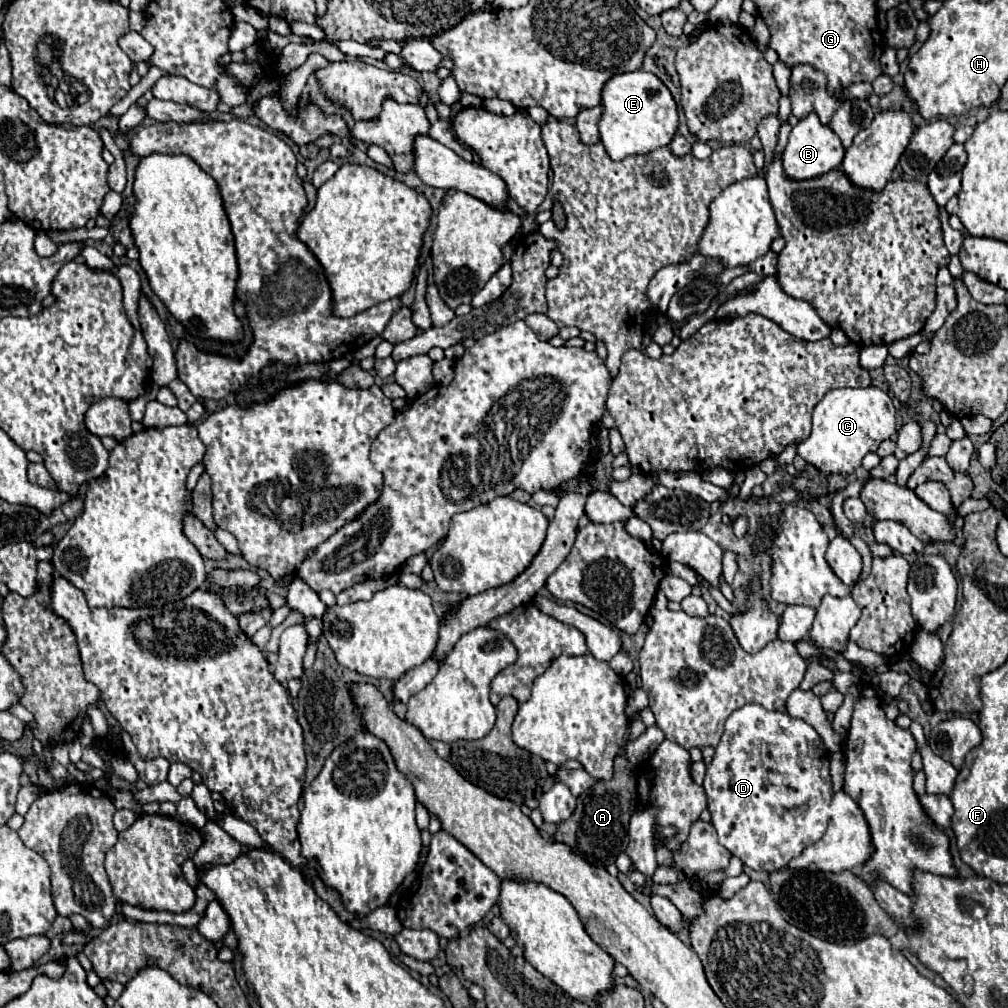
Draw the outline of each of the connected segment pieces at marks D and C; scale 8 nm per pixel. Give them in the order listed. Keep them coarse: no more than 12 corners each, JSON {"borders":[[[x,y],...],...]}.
{"borders":[[[734,710],[706,770],[718,842],[776,872],[830,820],[830,752]],[[830,390],[798,454],[850,474],[896,434],[890,396]]]}

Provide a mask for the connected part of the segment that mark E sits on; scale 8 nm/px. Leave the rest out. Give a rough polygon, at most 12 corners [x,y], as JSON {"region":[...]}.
{"region":[[646,70],[610,78],[600,140],[612,160],[668,146],[670,90]]}

